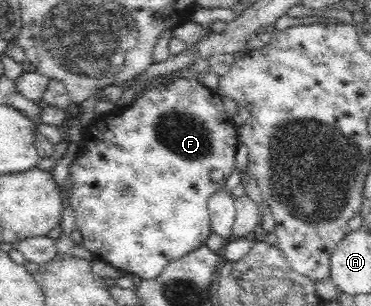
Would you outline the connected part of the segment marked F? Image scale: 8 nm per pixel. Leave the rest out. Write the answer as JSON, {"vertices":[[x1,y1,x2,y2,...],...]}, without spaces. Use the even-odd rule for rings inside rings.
{"vertices":[[178,77,167,84,157,84,144,91,142,96,133,101,130,106,98,115,93,124,84,128,81,151,71,162,69,175,66,178,70,183,68,194,70,204,72,204,72,210,76,214,75,226,82,234,84,246,96,259,108,263,126,275,136,275,141,281,156,280,171,261,182,258,182,256,203,246,212,232,211,218,207,207,208,198,214,195,214,192,225,188,226,180,235,167,234,156,236,156,236,148,239,144,237,129,232,118,228,117,222,99,220,99,216,90,209,89,196,79,184,79,184,77],[212,170,220,170,223,174,222,180,219,182,212,180,212,177,210,177]]}

